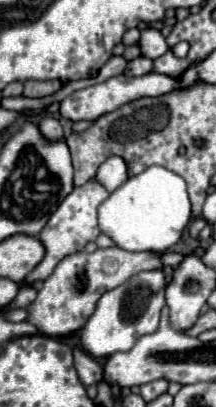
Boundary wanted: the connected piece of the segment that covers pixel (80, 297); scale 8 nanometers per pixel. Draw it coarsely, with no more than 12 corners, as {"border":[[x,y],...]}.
{"border":[[97,248],[63,258],[27,306],[45,336],[69,336],[103,292],[155,252]]}

